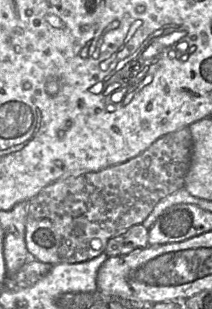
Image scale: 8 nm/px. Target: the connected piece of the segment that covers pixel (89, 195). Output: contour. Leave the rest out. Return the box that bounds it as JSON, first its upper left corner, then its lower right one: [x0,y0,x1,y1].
[25,127,192,266]

